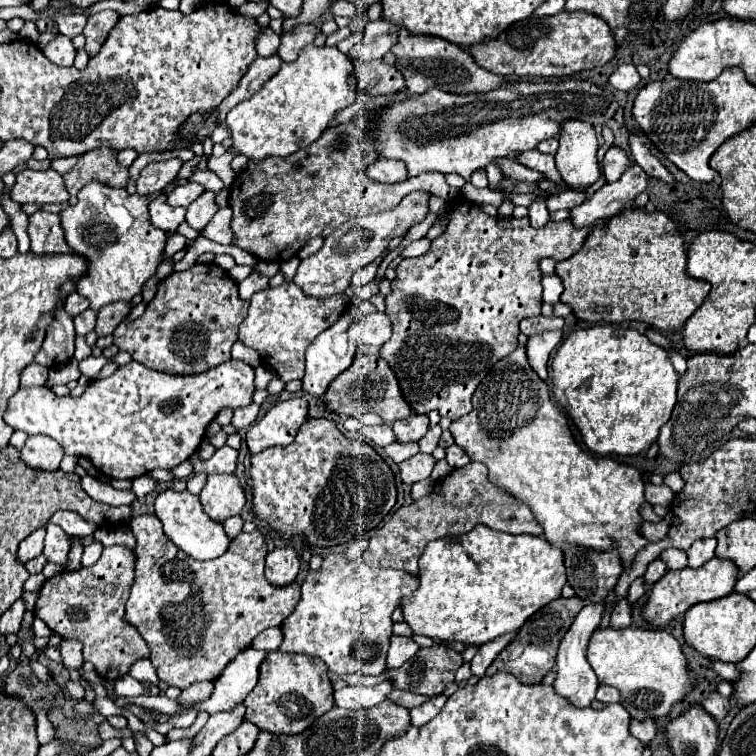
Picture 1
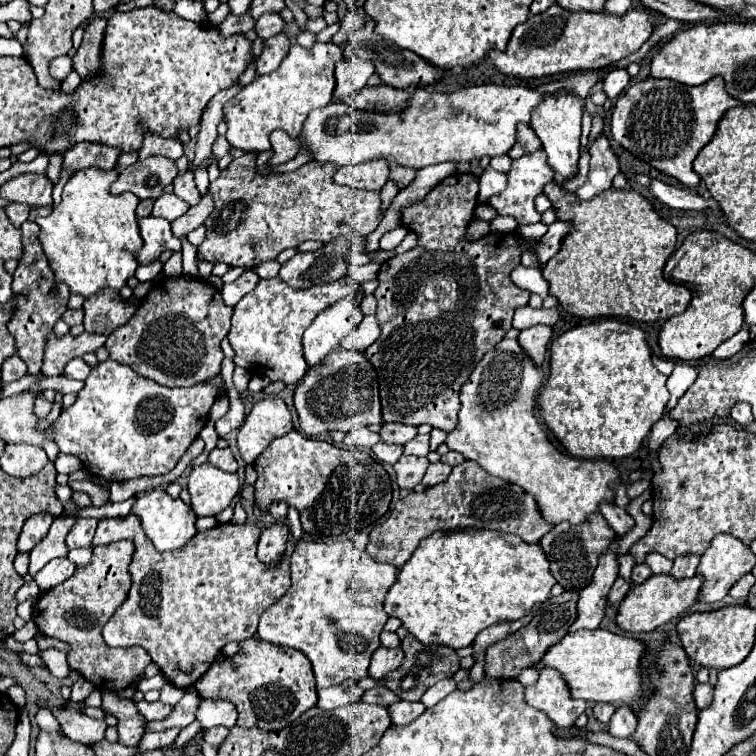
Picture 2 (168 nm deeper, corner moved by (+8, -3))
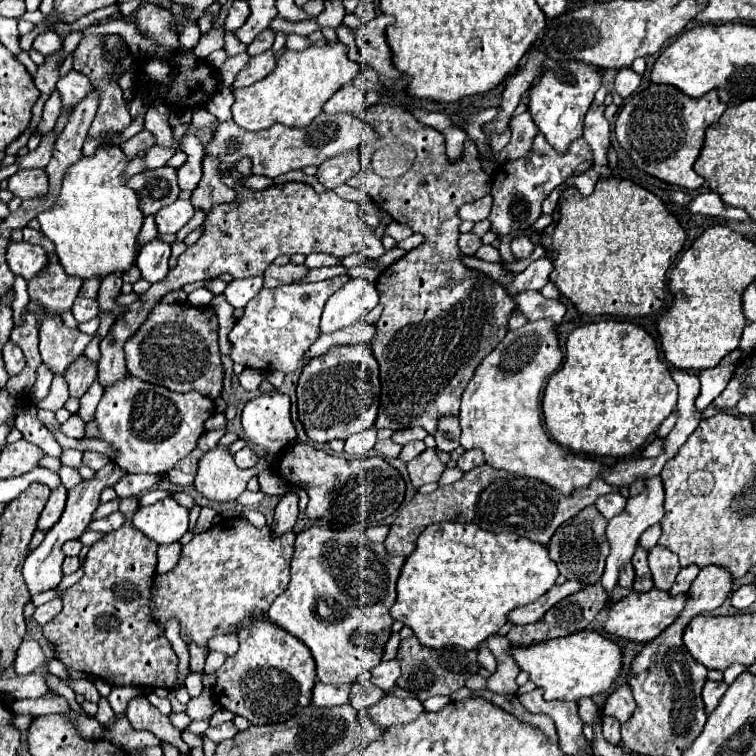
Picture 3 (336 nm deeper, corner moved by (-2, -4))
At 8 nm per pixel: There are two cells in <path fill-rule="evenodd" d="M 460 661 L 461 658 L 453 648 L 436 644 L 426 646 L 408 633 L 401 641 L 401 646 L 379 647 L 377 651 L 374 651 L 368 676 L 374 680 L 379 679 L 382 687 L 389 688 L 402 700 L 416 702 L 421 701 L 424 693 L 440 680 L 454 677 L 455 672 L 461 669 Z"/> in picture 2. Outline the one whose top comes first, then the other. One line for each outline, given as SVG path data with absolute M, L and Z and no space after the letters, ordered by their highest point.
M408 633L401 641L401 648L404 651L404 658L400 663L400 667L395 668L379 681L382 687L389 688L391 692L394 692L402 700L408 702L421 701L422 696L431 686L435 686L440 680L454 677L455 672L461 669L461 658L458 657L453 648L449 648L447 645L434 644L426 646Z
M401 646L395 648L379 647L372 655L368 676L374 680L387 676L395 668L400 667L403 658L404 651Z

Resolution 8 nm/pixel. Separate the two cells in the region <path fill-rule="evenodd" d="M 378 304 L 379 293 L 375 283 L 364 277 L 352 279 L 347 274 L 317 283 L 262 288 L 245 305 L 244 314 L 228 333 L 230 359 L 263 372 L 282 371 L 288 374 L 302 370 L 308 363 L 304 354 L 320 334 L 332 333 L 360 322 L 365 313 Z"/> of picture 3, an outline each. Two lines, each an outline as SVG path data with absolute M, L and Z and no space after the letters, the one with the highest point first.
M346 274L317 283L293 283L273 289L262 288L245 305L244 314L235 321L228 333L230 359L244 367L263 372L282 371L288 374L302 370L308 363L304 354L321 334L321 316L326 301L348 279L351 278Z
M364 277L348 279L326 301L321 316L321 334L332 333L360 322L365 313L369 313L378 304L379 293L375 283L370 283Z

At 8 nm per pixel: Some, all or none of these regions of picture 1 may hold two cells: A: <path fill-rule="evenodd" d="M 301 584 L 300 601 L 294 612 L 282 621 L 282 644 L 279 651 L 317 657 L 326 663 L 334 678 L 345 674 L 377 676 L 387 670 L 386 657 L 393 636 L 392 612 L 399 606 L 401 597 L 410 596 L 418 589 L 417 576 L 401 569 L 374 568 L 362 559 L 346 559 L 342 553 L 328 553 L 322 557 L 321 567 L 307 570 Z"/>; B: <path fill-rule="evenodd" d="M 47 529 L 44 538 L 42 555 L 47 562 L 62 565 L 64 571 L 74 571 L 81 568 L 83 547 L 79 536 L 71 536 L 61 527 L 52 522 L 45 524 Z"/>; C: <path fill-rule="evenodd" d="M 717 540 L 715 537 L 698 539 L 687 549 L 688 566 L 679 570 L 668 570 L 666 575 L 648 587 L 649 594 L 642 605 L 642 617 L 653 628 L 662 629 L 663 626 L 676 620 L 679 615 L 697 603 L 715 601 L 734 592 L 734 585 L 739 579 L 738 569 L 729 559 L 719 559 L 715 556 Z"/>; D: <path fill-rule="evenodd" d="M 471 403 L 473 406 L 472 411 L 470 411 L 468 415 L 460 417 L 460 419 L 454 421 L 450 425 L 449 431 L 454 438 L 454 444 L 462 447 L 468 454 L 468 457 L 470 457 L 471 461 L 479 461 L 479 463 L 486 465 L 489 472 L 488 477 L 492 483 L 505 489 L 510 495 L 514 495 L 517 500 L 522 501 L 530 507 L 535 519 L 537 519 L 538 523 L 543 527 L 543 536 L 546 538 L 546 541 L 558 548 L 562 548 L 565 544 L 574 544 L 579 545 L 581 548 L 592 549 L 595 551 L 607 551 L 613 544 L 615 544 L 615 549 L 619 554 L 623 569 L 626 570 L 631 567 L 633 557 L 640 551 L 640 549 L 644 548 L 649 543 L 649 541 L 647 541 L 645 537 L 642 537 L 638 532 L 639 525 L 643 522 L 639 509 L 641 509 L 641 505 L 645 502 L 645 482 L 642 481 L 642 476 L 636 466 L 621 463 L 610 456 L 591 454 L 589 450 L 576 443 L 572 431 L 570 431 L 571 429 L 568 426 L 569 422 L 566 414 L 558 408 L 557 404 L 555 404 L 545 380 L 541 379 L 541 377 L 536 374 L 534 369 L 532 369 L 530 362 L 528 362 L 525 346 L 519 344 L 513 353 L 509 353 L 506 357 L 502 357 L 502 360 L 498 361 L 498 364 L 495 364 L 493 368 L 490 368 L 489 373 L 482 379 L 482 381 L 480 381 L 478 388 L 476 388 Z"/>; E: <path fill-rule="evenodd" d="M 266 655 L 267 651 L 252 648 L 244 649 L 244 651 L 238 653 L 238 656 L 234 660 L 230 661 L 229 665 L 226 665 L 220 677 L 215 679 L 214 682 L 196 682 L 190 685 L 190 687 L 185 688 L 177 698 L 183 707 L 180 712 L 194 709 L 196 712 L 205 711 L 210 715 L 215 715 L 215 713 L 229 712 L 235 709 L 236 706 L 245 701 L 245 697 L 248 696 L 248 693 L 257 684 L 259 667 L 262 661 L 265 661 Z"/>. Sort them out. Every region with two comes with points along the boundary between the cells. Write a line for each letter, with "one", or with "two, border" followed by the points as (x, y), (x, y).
A: one
B: two, border (71, 536), (72, 543), (68, 549), (66, 562), (63, 567)
C: two, border (715, 556), (698, 568), (687, 566)
D: one
E: two, border (213, 682), (209, 695), (204, 700), (197, 701), (192, 706), (193, 708)

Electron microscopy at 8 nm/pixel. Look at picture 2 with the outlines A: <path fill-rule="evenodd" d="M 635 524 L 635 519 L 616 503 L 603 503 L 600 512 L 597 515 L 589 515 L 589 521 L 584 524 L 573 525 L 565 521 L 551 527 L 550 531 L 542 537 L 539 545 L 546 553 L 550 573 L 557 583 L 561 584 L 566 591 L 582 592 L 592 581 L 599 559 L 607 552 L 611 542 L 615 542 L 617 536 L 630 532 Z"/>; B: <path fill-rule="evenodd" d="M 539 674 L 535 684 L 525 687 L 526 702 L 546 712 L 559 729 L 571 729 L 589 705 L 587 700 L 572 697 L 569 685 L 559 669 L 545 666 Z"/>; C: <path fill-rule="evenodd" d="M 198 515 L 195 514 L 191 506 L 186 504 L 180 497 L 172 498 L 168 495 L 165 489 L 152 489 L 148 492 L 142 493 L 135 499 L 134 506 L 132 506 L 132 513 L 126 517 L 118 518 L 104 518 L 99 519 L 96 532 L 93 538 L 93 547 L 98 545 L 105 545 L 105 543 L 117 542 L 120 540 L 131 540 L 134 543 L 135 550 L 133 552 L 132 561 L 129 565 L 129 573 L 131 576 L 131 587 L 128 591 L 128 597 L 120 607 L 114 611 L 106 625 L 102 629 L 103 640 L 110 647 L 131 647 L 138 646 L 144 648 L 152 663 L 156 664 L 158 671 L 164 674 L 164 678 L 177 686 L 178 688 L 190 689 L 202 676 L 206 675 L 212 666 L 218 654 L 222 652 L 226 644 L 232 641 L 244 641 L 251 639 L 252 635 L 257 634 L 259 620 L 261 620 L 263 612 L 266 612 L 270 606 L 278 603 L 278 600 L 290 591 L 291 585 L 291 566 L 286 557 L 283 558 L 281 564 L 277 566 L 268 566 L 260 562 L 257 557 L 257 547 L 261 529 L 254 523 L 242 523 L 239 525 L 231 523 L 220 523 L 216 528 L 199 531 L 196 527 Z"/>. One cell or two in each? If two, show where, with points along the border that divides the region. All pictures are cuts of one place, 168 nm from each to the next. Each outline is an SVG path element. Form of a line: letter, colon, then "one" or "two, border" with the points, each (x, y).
A: two, border (600, 511), (606, 523), (617, 535)
B: one
C: two, border (132, 513), (139, 518), (143, 533), (157, 551), (180, 550), (190, 543), (199, 531)

